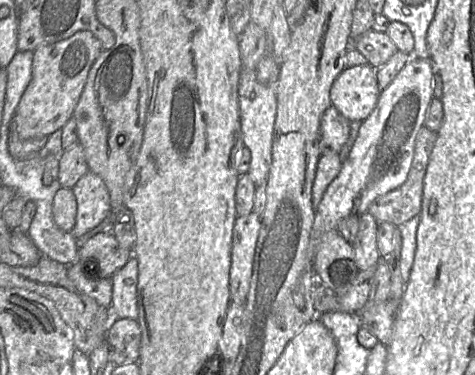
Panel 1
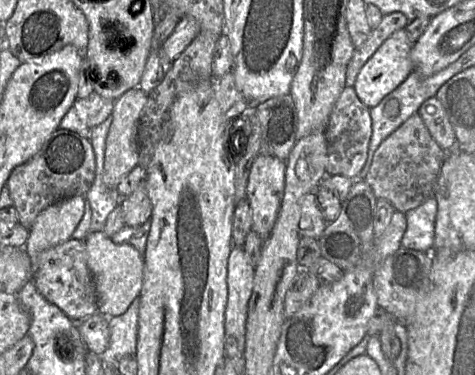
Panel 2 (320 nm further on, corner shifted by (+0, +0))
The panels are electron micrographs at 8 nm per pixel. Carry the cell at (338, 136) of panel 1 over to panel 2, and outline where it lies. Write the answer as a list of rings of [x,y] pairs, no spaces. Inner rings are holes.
[[[346,86],[331,111],[326,130],[326,175],[344,175],[356,180],[367,157],[372,136],[370,108],[362,103],[353,87]]]

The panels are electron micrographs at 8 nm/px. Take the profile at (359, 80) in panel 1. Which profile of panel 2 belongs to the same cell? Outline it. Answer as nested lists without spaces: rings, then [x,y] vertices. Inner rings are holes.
[[[399,29],[388,37],[364,64],[353,87],[364,105],[368,108],[377,106],[386,95],[395,90],[415,70],[410,59],[413,45],[408,39],[406,29]]]

